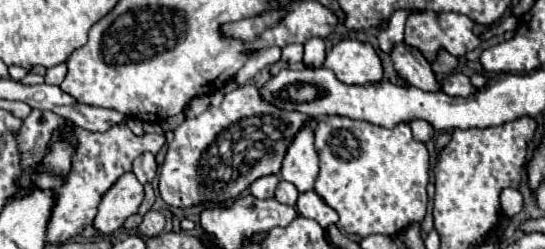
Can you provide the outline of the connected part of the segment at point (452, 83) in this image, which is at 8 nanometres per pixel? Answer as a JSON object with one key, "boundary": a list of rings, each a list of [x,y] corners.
{"boundary":[[[455,73],[449,75],[441,81],[441,91],[447,95],[459,95],[459,97],[469,97],[471,93],[475,93],[475,89],[469,83],[469,77],[465,77],[463,73]]]}

